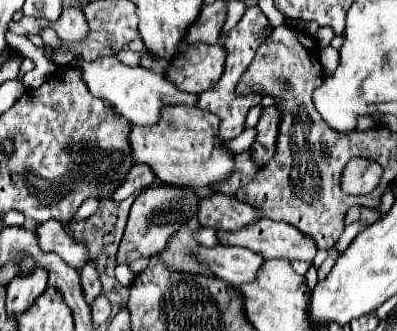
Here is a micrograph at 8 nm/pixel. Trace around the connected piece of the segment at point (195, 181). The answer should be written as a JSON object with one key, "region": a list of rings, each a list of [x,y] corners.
{"region":[[[166,105],[160,111],[160,119],[158,123],[150,125],[150,127],[136,127],[132,125],[130,133],[128,133],[128,143],[132,149],[132,165],[148,165],[154,173],[154,177],[158,177],[160,183],[164,185],[174,185],[174,187],[202,187],[202,185],[214,185],[218,181],[224,181],[230,177],[234,161],[232,155],[222,149],[220,139],[216,137],[218,133],[218,117],[212,113],[204,113],[196,107],[190,105]]]}

